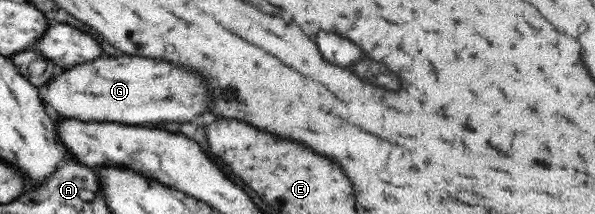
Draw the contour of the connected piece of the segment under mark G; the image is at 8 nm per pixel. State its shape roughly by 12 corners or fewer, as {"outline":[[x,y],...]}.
{"outline":[[106,56],[39,98],[80,122],[188,122],[204,82],[178,66]]}

